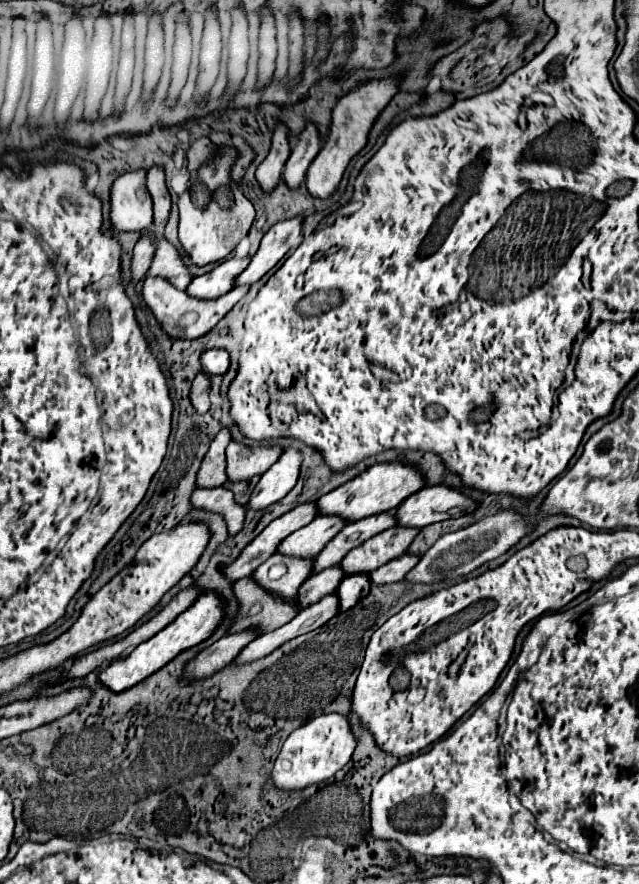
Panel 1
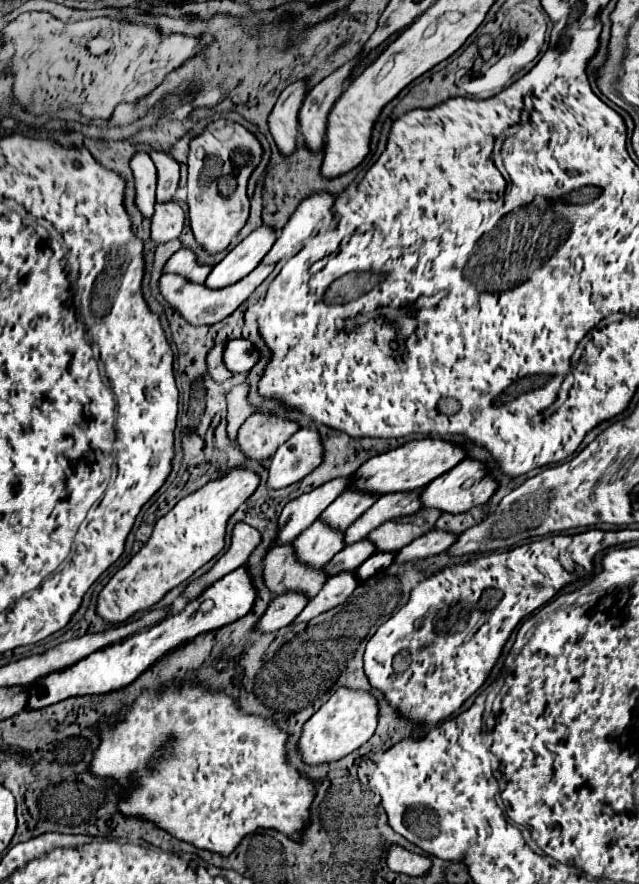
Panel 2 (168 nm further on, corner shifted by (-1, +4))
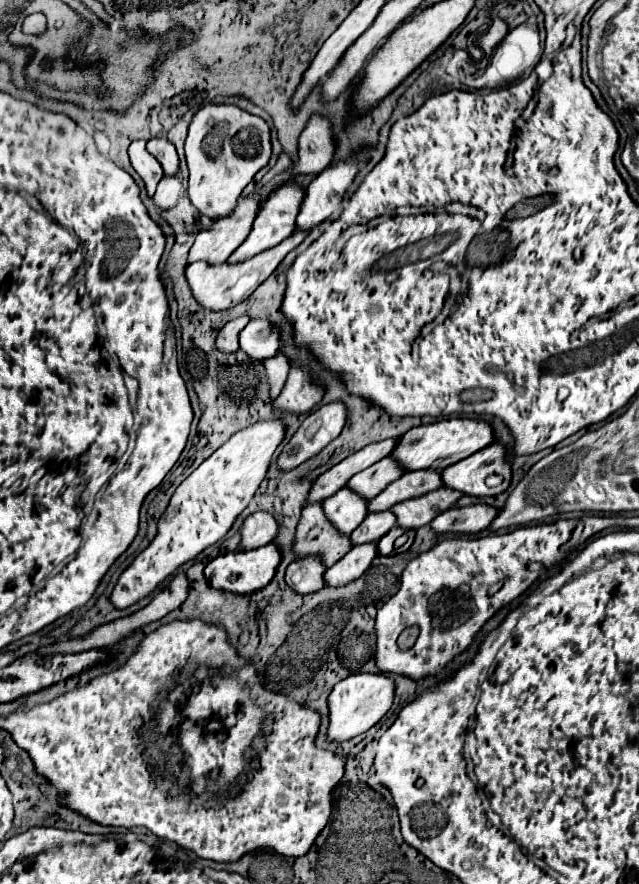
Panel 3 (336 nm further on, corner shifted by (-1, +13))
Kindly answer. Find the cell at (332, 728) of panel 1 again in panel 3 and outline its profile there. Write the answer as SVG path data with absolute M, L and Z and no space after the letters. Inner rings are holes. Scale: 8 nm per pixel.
M351 674L335 684L329 696L329 740L349 740L375 726L391 708L395 696L395 682L385 674Z

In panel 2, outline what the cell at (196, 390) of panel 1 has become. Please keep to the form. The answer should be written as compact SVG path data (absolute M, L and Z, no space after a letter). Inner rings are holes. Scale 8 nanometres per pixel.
M221 343L221 345L215 345L215 347L207 353L207 373L209 373L209 377L211 377L215 383L225 383L227 379L231 379L229 369L223 365L221 353L223 353L223 343Z

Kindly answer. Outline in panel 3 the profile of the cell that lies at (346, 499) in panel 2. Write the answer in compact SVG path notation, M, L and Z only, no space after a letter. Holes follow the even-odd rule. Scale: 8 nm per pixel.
M383 458L383 460L375 462L371 468L355 474L347 486L353 488L363 498L371 500L375 494L383 492L391 482L395 482L403 474L405 472L403 472L403 468L399 468L399 464L395 464L391 458Z

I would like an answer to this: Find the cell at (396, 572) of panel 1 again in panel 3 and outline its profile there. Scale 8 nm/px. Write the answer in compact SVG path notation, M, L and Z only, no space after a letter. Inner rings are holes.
M473 504L465 508L449 508L441 512L433 522L431 528L435 532L449 532L449 534L475 534L489 528L491 520L495 520L499 508L489 504Z

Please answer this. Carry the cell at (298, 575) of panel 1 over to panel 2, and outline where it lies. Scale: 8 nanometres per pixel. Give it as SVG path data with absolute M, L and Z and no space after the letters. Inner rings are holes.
M315 521L307 531L303 531L295 539L295 553L299 553L299 561L303 561L303 565L307 563L323 567L341 549L343 549L343 533L327 527L321 521Z

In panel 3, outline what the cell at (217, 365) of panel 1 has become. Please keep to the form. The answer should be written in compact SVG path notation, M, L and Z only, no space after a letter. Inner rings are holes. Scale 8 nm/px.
M251 320L241 336L239 344L245 354L251 358L271 358L279 352L279 336L281 330L269 320Z

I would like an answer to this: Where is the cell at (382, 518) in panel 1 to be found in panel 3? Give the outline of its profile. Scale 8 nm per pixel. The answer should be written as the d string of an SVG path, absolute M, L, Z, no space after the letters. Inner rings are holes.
M415 470L409 474L405 472L399 480L389 484L379 496L369 500L369 512L389 510L403 500L423 496L441 486L443 486L443 478L439 470Z

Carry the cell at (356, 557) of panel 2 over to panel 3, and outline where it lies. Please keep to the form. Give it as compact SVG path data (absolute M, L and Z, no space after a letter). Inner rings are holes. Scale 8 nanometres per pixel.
M391 510L387 512L371 512L355 532L351 532L353 544L365 544L365 542L377 542L381 536L385 536L395 526L395 514Z

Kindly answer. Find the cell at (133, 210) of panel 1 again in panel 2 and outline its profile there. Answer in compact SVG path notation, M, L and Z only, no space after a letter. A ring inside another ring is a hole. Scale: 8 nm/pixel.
M135 153L131 159L131 171L135 179L135 205L143 217L151 217L155 209L155 185L157 185L157 171L147 153Z

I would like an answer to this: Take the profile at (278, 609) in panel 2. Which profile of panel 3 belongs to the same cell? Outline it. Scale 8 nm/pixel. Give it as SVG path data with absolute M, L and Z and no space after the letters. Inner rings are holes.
M313 554L313 556L305 556L305 558L291 562L285 578L287 578L287 584L297 594L311 594L325 586L325 580L323 580L325 570L327 568L323 560L317 554Z

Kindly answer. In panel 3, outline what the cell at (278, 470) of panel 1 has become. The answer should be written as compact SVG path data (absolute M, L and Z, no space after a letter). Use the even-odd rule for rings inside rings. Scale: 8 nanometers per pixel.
M331 402L315 412L299 426L295 436L283 446L277 460L279 468L291 470L321 452L331 440L335 440L347 422L347 406L343 402Z

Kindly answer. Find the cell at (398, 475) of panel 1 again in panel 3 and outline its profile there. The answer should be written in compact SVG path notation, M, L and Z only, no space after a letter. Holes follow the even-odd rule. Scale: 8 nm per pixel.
M449 418L449 420L439 420L433 424L423 424L417 428L411 428L407 434L399 438L397 448L393 450L393 458L405 468L405 470L425 470L425 468L435 468L443 470L449 464L455 464L485 446L495 442L495 432L491 422L487 420L475 420L475 418Z

